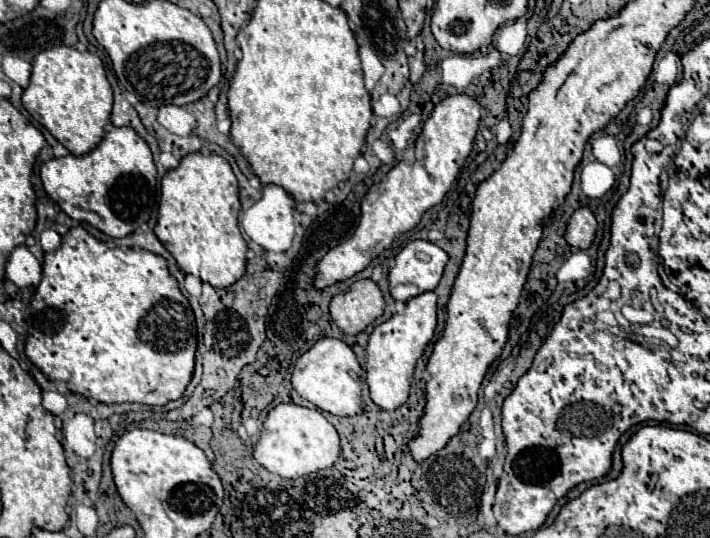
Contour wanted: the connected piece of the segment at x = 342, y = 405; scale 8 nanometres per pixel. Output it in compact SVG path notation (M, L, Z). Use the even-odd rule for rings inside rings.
M321 338L311 350L307 350L293 370L293 388L297 394L319 410L335 416L355 416L361 412L361 366L355 352L337 338Z

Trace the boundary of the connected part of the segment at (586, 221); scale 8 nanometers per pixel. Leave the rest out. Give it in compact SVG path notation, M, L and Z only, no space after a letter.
M583 206L573 212L573 216L567 224L565 240L579 250L587 250L591 246L591 242L595 240L595 232L597 232L597 220L595 220L591 208Z

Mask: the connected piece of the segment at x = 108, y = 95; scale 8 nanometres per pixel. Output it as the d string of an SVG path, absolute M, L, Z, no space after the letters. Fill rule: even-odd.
M65 44L39 52L33 60L31 82L23 92L23 106L71 154L91 152L105 134L113 106L113 90L101 58Z

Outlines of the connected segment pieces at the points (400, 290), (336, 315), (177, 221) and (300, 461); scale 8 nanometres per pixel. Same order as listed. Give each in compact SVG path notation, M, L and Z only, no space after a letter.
M427 240L409 242L395 258L395 266L389 272L391 296L397 302L409 302L411 298L435 290L449 256L437 244Z
M357 280L349 292L331 300L331 318L345 334L359 334L383 316L385 300L373 280Z
M187 154L177 168L169 170L161 180L161 202L159 202L159 222L155 228L157 238L173 254L179 268L185 274L195 274L203 282L209 282L213 288L227 288L235 284L245 274L247 264L247 244L239 232L239 186L231 170L231 164L219 154Z
M277 404L269 410L263 422L261 440L255 446L253 458L269 472L279 474L281 478L295 480L333 466L339 454L341 446L337 430L333 428L333 424L325 420L325 416L319 410L303 408L297 404Z

